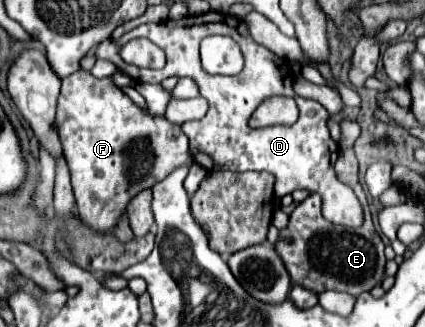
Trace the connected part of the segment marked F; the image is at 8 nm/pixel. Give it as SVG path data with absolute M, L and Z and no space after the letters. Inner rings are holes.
M83 69L63 79L55 125L71 171L79 219L93 231L111 231L139 191L191 161L181 125L169 123L165 117L151 117L113 83L113 77L97 79Z

